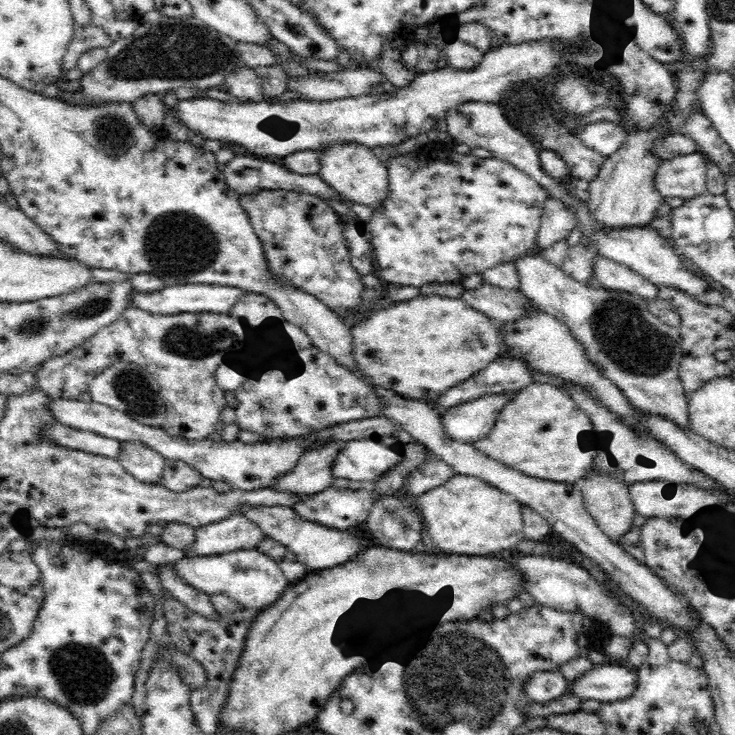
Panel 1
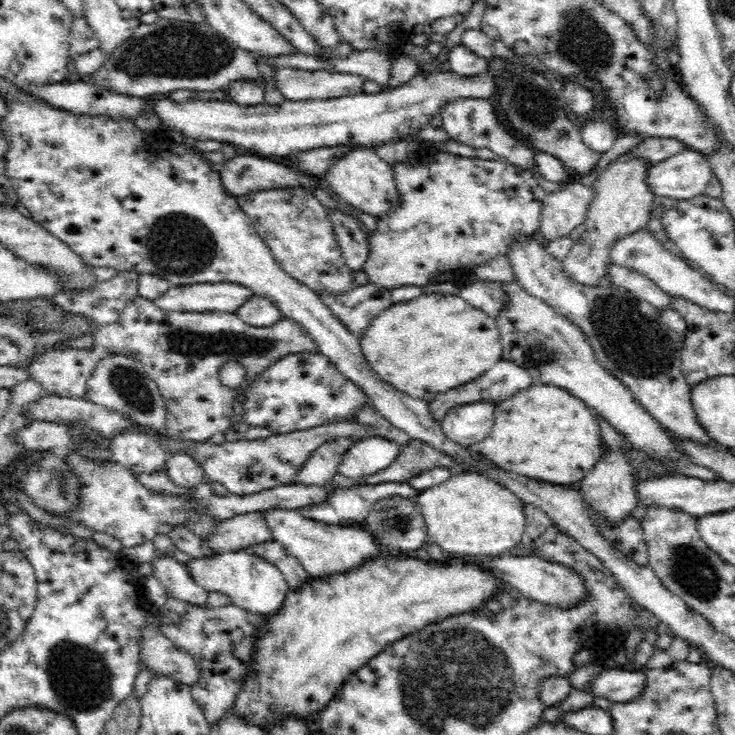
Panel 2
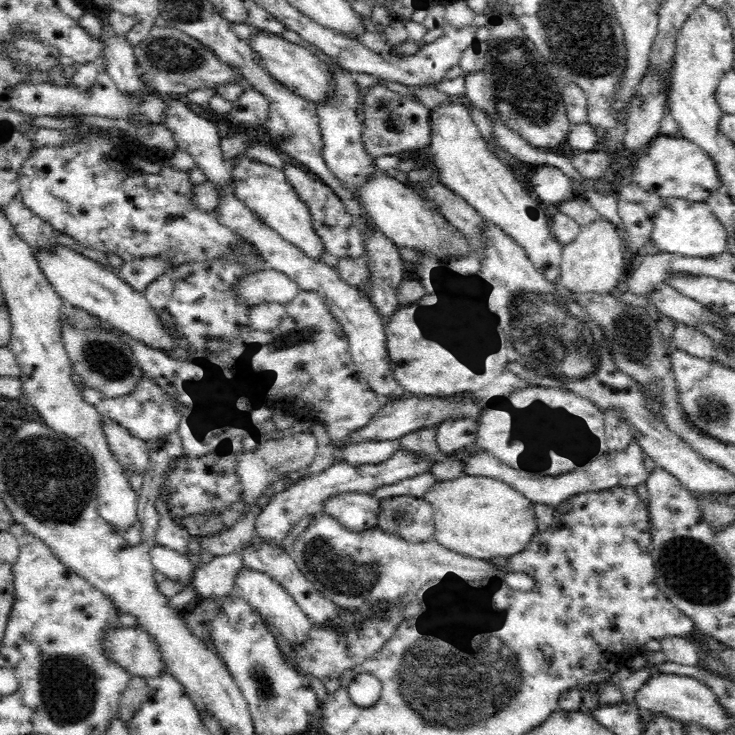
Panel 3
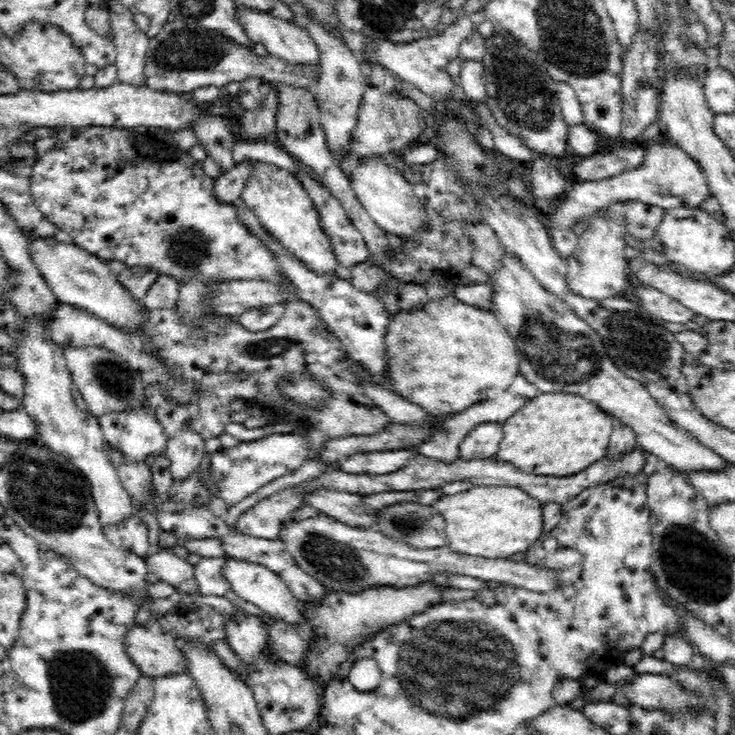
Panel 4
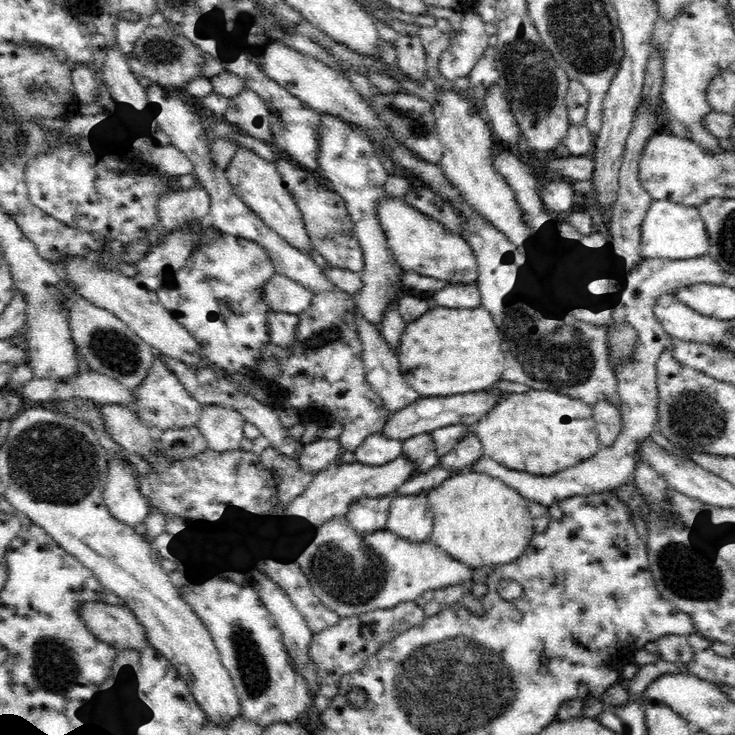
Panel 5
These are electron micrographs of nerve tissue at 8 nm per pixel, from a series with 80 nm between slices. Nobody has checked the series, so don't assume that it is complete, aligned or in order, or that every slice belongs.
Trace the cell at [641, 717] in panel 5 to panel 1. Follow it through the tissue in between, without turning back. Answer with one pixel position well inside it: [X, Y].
[587, 725]

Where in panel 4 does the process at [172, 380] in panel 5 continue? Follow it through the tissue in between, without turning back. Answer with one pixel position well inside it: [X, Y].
[139, 436]

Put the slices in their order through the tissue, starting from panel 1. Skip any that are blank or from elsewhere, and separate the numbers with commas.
1, 2, 4, 3, 5

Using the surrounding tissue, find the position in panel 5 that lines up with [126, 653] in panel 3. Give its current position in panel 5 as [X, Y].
[119, 631]

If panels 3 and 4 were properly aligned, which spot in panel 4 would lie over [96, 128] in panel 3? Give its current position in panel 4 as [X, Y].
[112, 133]

